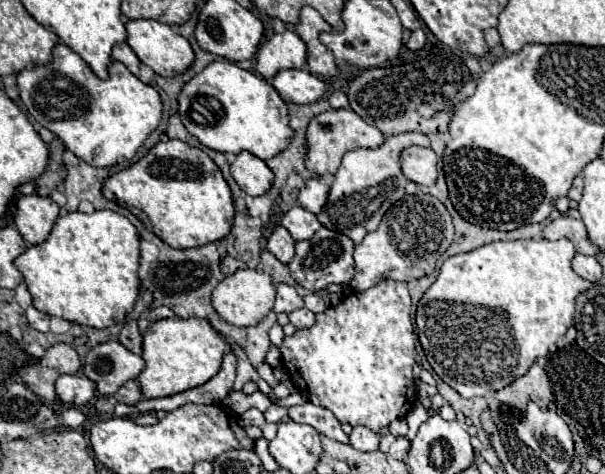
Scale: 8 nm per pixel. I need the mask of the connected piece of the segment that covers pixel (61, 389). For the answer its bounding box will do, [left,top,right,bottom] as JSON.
[56,375,96,405]

